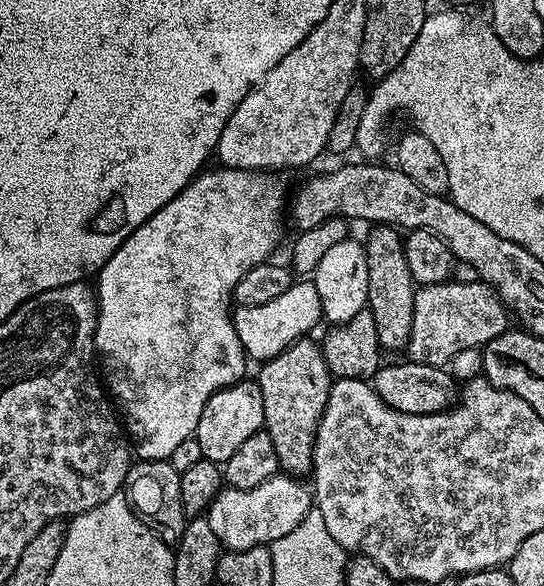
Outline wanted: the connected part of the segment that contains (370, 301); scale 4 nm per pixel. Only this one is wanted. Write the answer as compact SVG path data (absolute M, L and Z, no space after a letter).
M375 225L374 230L367 238L364 238L366 247L366 259L368 260L368 296L366 304L372 312L372 320L376 320L376 336L378 344L383 351L405 351L410 344L412 336L412 324L414 323L414 291L416 283L412 272L408 272L408 260L406 259L406 243L399 231L393 226Z

